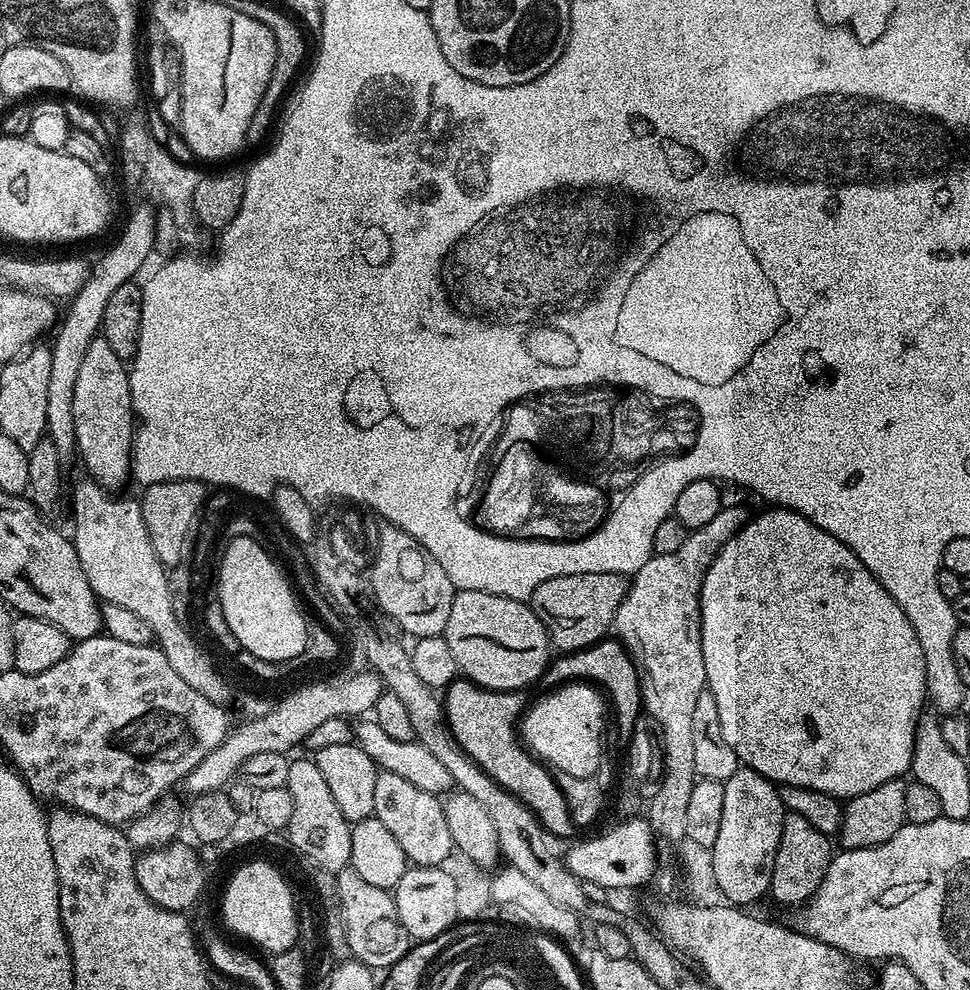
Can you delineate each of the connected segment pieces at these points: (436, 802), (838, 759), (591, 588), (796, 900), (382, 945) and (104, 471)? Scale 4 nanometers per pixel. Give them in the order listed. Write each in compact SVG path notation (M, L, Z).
M377 771L374 778L374 810L372 815L386 830L390 830L402 846L409 865L440 866L448 855L453 855L454 845L450 829L446 827L446 814L441 797L434 792L418 790L418 786L406 782L399 774Z
M789 508L767 509L751 517L727 542L705 572L700 594L700 629L702 630L702 662L706 666L707 691L714 694L718 702L718 719L722 721L722 734L730 750L734 750L737 761L743 767L753 768L777 786L789 784L795 788L818 790L837 798L851 798L882 786L882 782L899 780L912 767L912 751L916 741L916 730L921 723L920 711L926 708L928 675L926 658L922 654L922 642L910 626L910 618L894 602L894 598L866 570L853 552L838 538L826 534L814 522L802 518L802 514Z
M566 574L542 582L534 590L530 607L548 632L553 649L561 653L579 652L605 639L616 623L618 606L622 606L629 581L618 574Z
M788 812L782 822L782 838L778 842L778 850L774 854L774 870L772 871L771 899L780 904L807 904L810 897L818 890L822 878L834 855L833 841L823 836L806 818Z
M351 866L336 873L336 878L351 959L373 970L391 968L394 962L398 962L407 954L410 947L406 926L402 926L402 918L398 918L395 895L387 888L373 886L371 882L364 881L358 875L358 870Z
M102 338L90 342L86 354L82 358L82 366L78 366L78 379L74 381L74 434L78 460L84 463L89 477L97 484L103 484L109 490L120 490L124 483L129 483L132 475L132 437L134 435L134 413L132 395L128 381L129 365L118 354L110 342Z

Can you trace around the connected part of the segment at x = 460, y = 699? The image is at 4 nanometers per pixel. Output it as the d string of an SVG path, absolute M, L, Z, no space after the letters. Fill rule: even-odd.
M457 678L448 685L443 693L444 714L448 717L448 725L454 738L466 750L469 758L476 763L494 782L498 782L507 792L514 793L523 804L531 805L532 801L532 760L531 751L518 739L518 721L525 711L523 691L494 692L485 690L467 678Z

